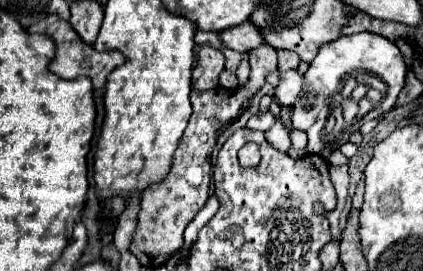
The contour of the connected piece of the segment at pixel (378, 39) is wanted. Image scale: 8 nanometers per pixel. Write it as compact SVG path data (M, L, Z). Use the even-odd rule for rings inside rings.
M353 33L353 35L341 35L339 39L335 39L333 43L327 43L319 49L317 57L311 61L307 73L305 73L305 87L301 91L301 97L297 99L297 103L291 107L293 111L293 127L295 129L303 129L309 135L309 143L307 143L307 151L309 153L321 153L327 147L337 147L343 141L329 141L327 133L325 133L325 125L327 125L327 117L331 111L331 95L333 95L333 86L339 86L341 78L356 69L373 71L377 73L387 85L389 91L381 103L381 107L377 111L391 111L397 103L397 95L405 85L405 73L407 73L407 65L405 65L405 57L399 51L399 47L389 41L383 35L375 35L375 33Z

